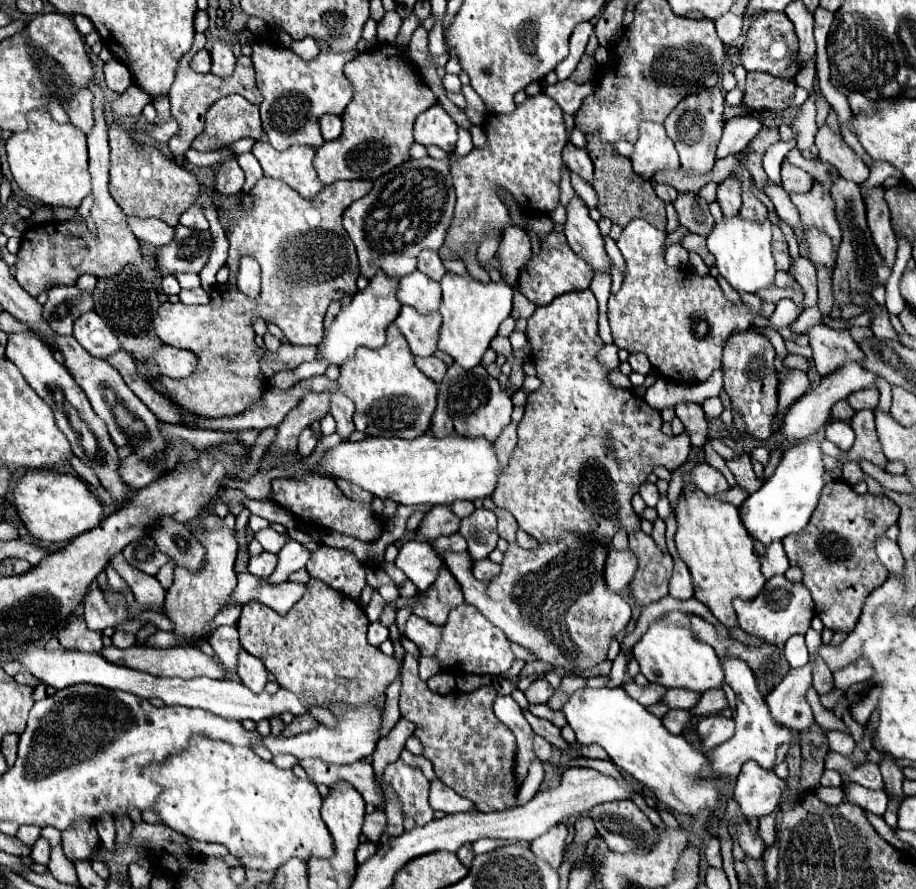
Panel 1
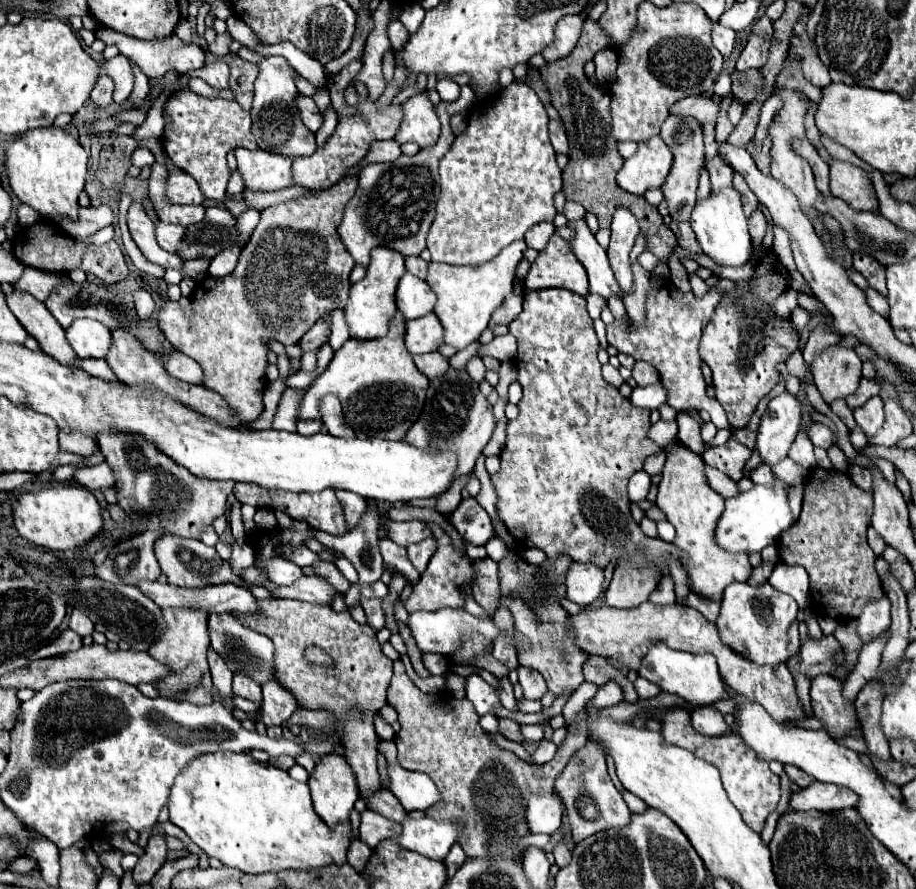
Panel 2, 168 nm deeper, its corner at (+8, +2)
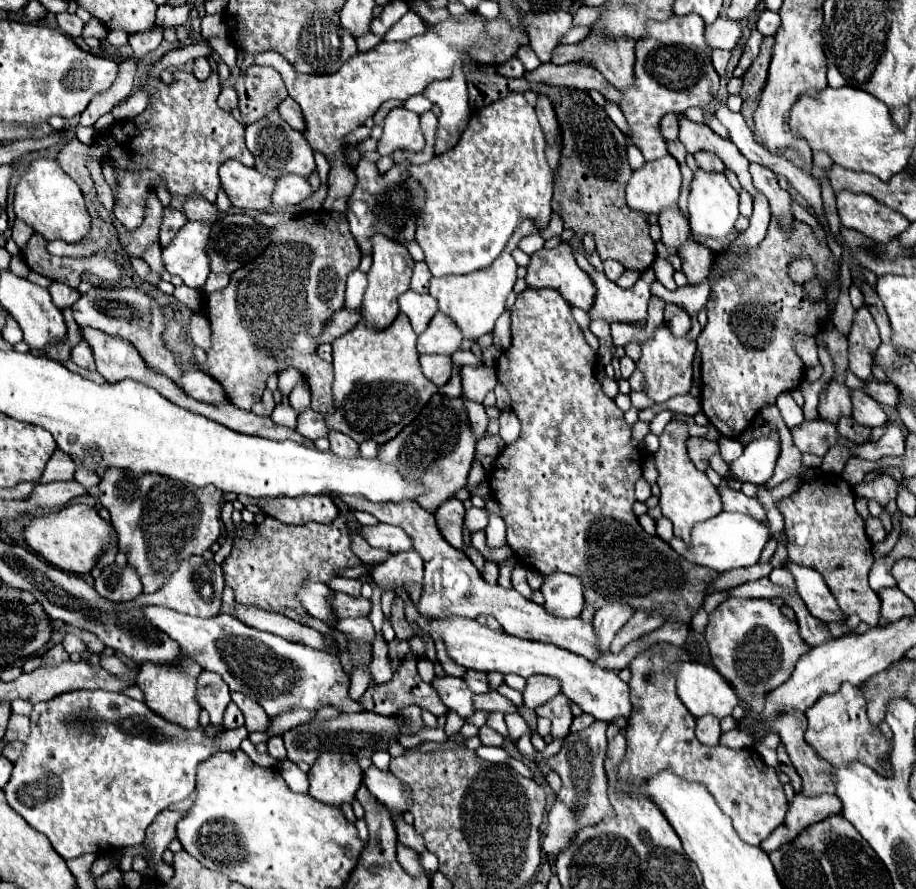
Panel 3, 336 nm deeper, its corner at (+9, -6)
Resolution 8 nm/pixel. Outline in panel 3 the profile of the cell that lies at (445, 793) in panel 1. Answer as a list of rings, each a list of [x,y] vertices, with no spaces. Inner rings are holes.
[[[370,765],[362,773],[362,783],[386,807],[398,809],[402,813],[408,809],[408,805],[412,801],[410,795],[408,795],[408,787],[402,785],[390,771],[380,771],[380,769]]]

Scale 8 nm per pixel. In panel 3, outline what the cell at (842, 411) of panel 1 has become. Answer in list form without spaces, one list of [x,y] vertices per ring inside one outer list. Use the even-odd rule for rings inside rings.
[[[842,417],[842,419],[838,421],[838,433],[840,433],[842,437],[846,437],[848,441],[856,443],[856,445],[868,443],[868,435],[870,435],[870,431],[872,431],[872,429],[868,429],[868,427],[860,427],[860,425],[854,423],[854,419],[850,419],[850,417]]]

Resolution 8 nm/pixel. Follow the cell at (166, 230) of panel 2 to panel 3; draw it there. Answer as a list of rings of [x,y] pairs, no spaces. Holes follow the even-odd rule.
[[[188,221],[178,231],[174,241],[162,249],[166,271],[170,275],[182,277],[184,285],[192,289],[202,289],[210,273],[208,235],[210,235],[208,223]]]

